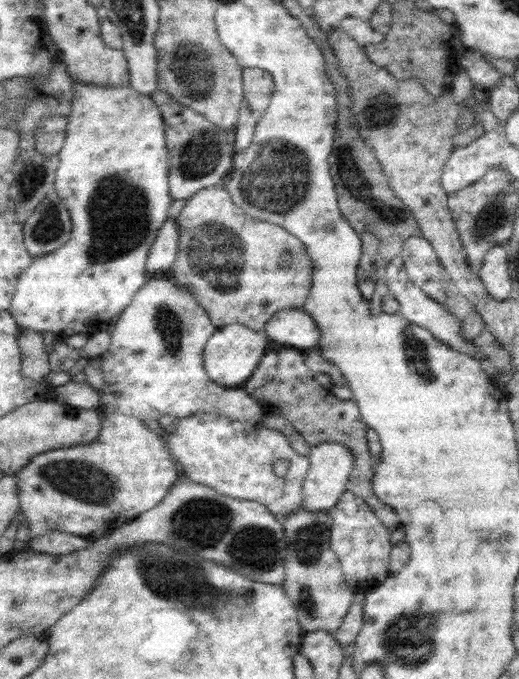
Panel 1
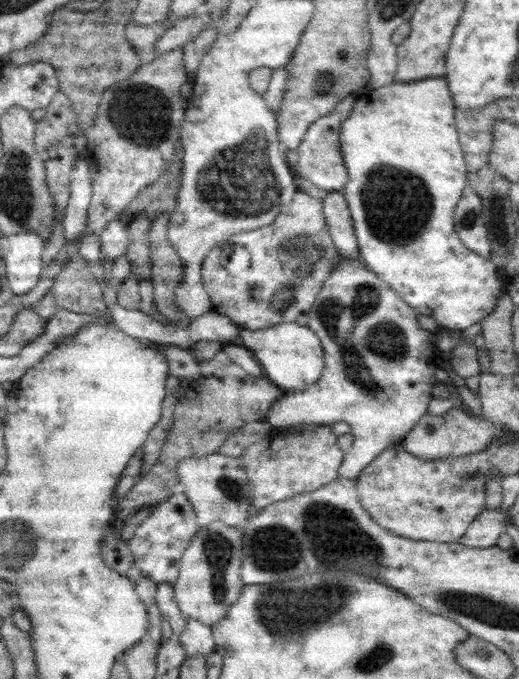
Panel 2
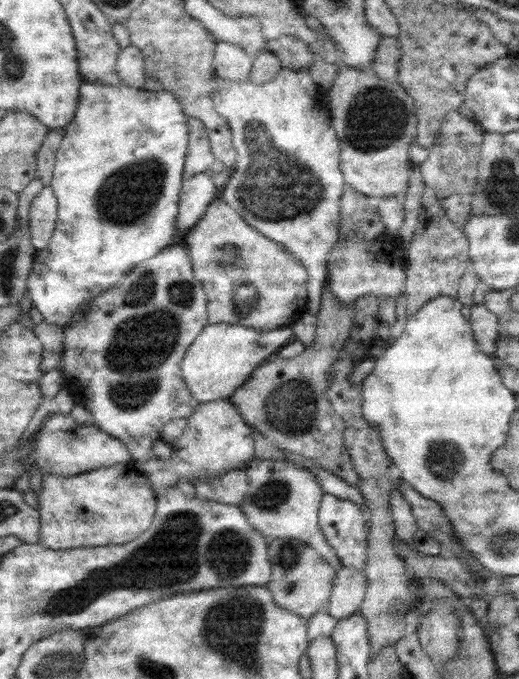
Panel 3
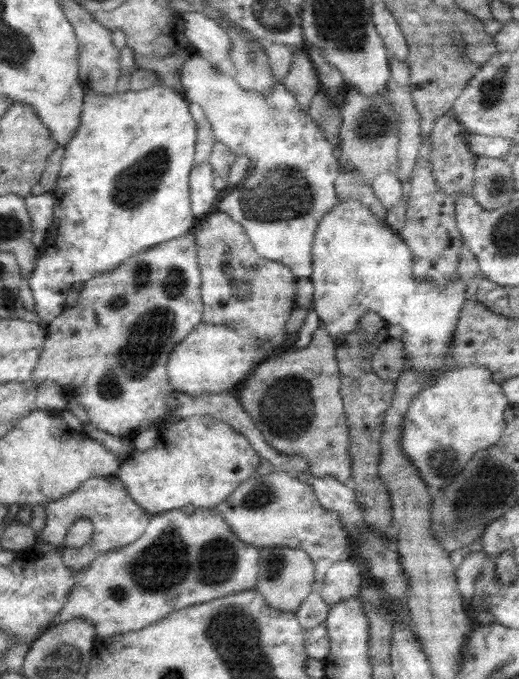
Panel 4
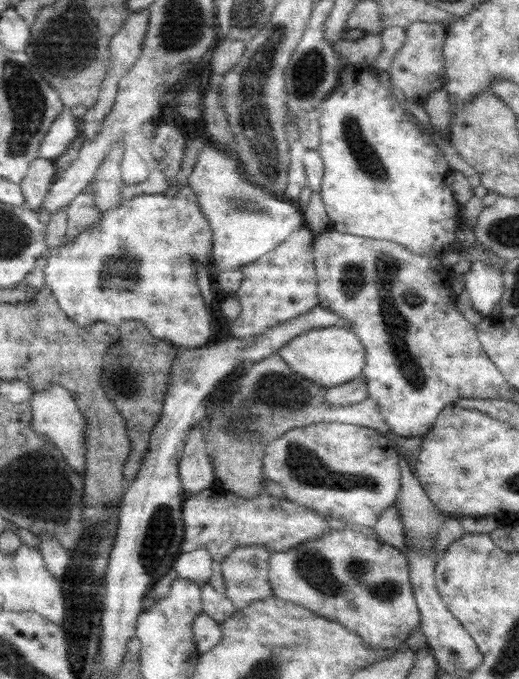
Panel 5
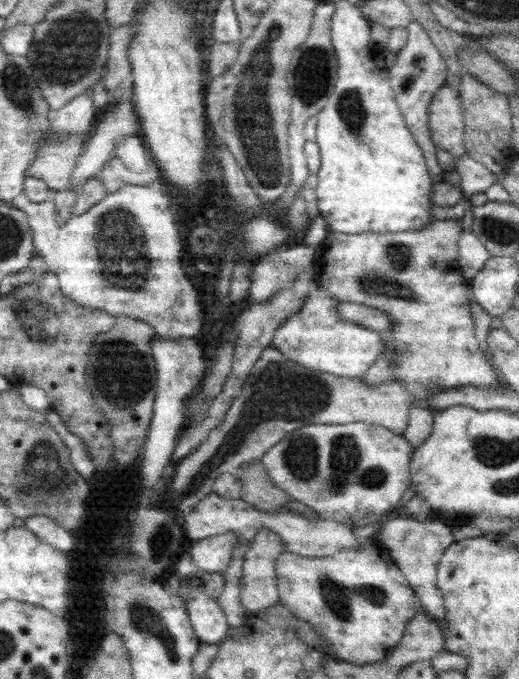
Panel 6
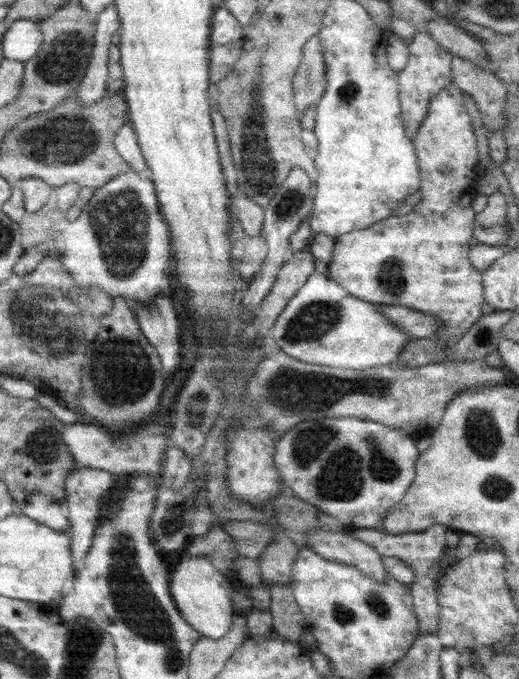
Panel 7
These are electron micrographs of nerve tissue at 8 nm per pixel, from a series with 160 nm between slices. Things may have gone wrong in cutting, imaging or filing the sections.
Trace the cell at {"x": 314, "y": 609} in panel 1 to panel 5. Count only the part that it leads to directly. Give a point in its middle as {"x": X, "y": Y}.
{"x": 246, "y": 570}

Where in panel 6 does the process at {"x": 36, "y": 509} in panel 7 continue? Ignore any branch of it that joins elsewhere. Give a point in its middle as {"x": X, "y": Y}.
{"x": 47, "y": 530}

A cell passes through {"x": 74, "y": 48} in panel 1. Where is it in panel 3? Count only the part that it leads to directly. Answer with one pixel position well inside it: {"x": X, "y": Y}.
{"x": 96, "y": 49}

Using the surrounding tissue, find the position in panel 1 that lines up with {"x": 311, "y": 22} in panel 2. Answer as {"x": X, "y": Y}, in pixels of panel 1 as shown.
{"x": 207, "y": 22}

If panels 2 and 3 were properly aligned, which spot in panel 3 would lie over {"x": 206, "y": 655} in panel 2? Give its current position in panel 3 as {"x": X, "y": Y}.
{"x": 312, "y": 655}

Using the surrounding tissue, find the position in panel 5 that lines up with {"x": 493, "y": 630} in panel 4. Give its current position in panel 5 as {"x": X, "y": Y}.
{"x": 25, "y": 630}

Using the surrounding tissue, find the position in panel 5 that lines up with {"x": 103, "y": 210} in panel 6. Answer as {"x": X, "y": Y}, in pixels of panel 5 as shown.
{"x": 103, "y": 210}

